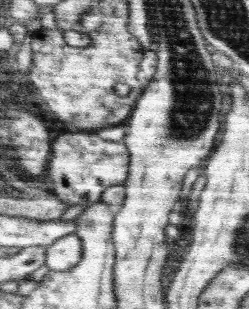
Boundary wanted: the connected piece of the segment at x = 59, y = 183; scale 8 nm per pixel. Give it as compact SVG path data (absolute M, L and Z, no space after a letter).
M65 132L52 140L46 182L58 200L70 206L95 205L101 202L100 196L106 188L124 182L128 176L129 160L129 151L122 141L104 140L87 132Z

